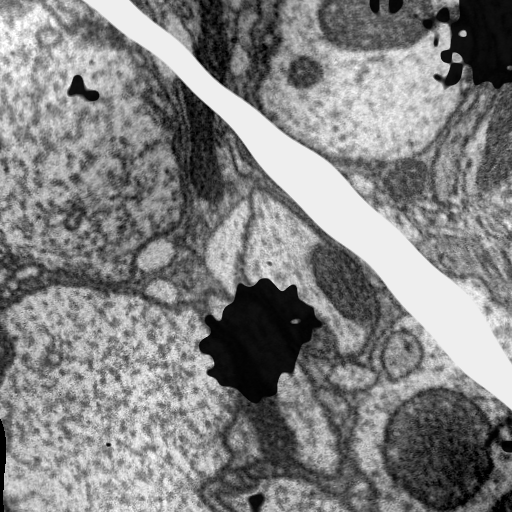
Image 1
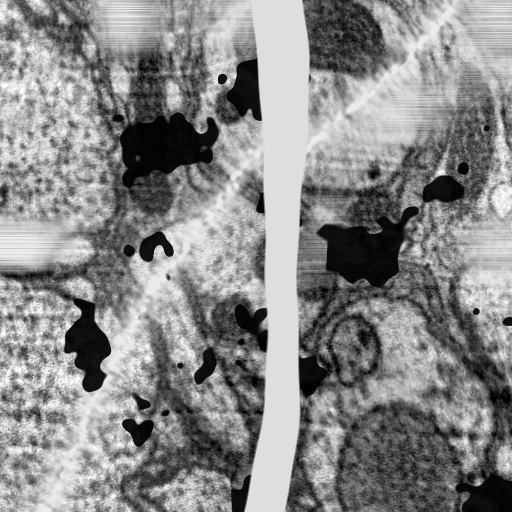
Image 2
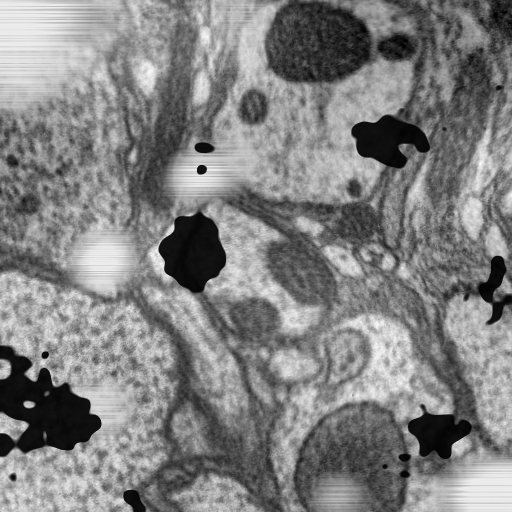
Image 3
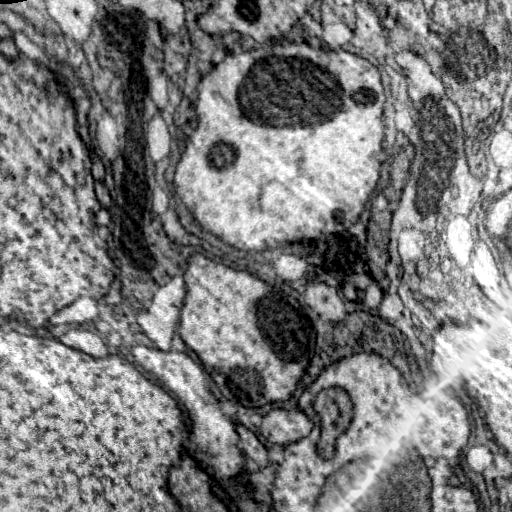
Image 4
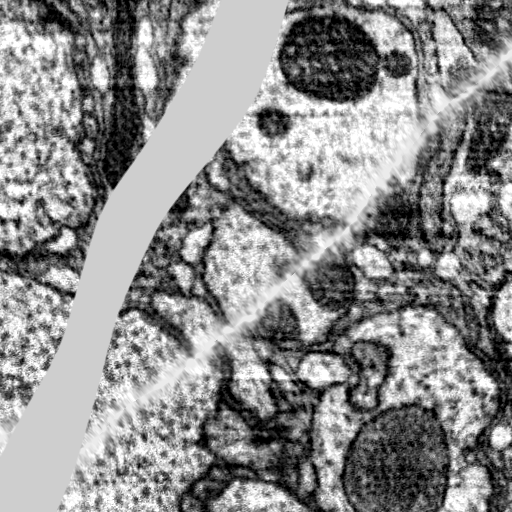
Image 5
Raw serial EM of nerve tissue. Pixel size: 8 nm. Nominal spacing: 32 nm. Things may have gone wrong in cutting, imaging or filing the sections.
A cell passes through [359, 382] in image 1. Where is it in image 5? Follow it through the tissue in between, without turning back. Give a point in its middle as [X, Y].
[320, 370]

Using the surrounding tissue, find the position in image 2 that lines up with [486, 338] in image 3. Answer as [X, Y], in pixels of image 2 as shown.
[505, 308]

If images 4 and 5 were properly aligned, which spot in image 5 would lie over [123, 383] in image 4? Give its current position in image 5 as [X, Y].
[141, 341]

